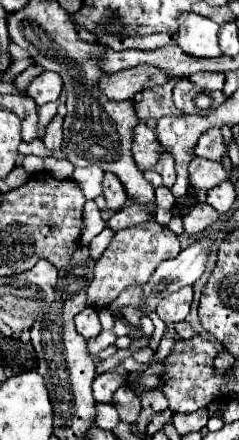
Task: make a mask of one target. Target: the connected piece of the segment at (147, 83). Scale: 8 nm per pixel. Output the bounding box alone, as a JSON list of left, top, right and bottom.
[99,65,169,101]

